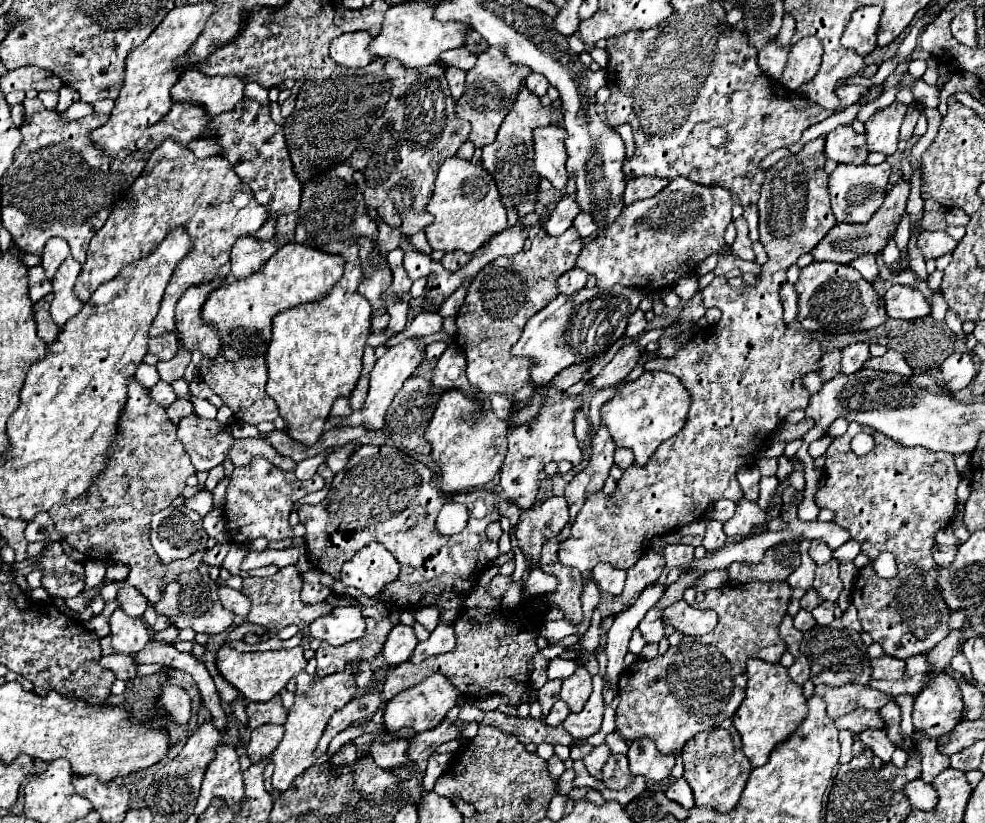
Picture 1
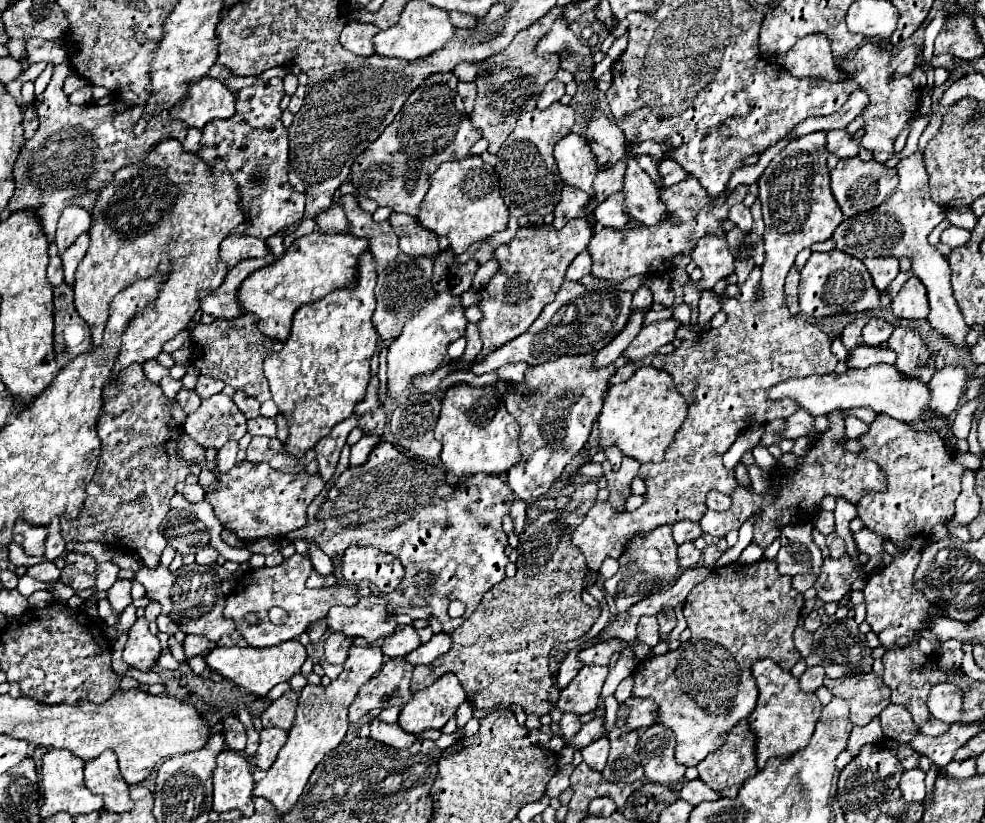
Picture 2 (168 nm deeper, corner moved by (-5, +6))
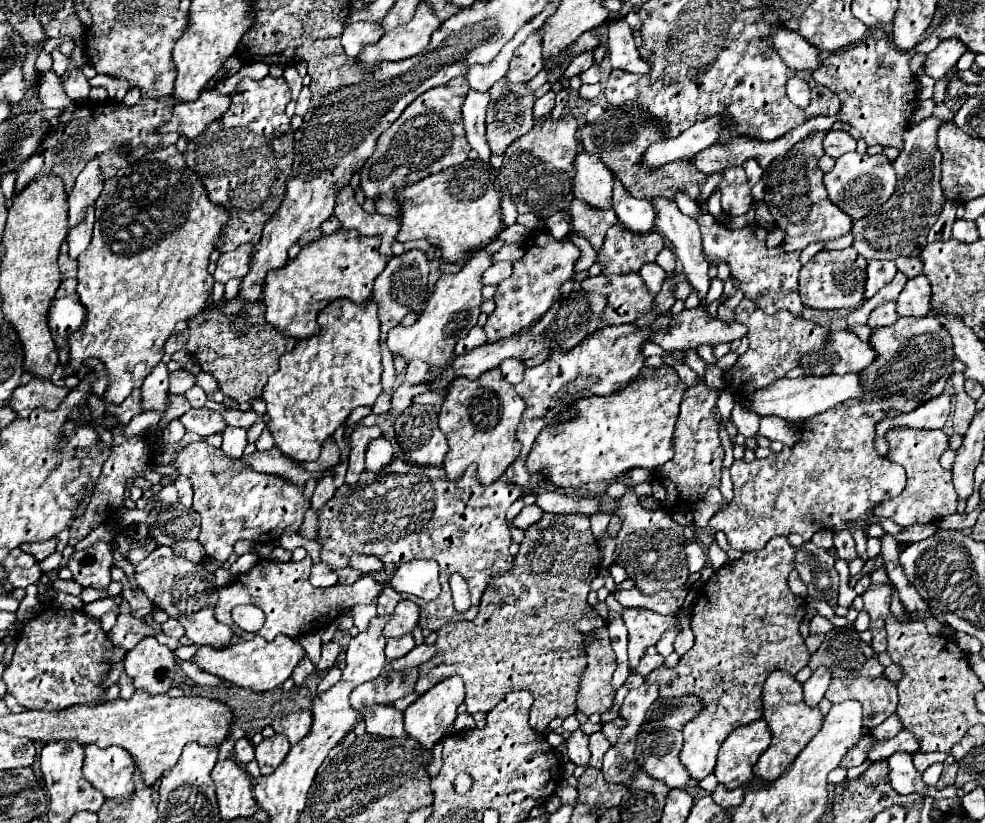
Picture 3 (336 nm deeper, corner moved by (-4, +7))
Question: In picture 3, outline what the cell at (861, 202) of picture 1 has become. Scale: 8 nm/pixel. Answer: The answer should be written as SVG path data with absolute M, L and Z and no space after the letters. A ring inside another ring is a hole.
M848 152L836 160L834 170L824 174L824 186L828 190L828 198L842 210L846 212L852 220L860 220L868 216L872 210L880 208L896 188L896 174L892 164L884 154L858 154L858 152Z

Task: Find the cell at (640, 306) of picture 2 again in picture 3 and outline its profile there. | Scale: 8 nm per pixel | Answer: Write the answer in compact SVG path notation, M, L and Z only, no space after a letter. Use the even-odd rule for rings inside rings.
M656 262L644 264L644 266L642 266L642 270L640 270L638 274L642 276L642 280L646 282L646 286L648 286L648 290L650 290L652 294L660 292L662 282L664 282L664 278L666 278L666 272L664 272Z

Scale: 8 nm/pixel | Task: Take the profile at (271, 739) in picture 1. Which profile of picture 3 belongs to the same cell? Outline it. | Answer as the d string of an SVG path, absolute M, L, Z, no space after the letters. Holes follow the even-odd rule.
M274 734L272 738L258 744L256 760L260 764L262 774L274 772L274 768L278 768L278 764L282 764L282 760L286 758L286 752L290 752L290 742L286 740L286 736L280 736L280 734Z

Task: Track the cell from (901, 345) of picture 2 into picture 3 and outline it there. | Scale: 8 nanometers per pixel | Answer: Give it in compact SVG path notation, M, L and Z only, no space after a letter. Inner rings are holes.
M928 314L922 318L898 318L892 326L872 328L868 344L874 348L876 360L860 372L862 386L866 386L866 396L862 400L846 400L826 412L820 412L818 416L812 416L810 420L804 420L800 424L800 440L794 446L784 446L778 454L770 454L762 460L756 458L752 462L734 460L730 468L734 500L726 510L718 512L710 520L714 530L722 530L726 534L732 548L742 552L762 550L770 538L790 534L800 534L806 540L812 540L818 530L828 528L832 532L840 532L850 524L856 524L866 532L870 526L868 518L874 514L874 508L902 492L906 486L906 472L900 464L894 464L876 452L874 428L878 420L888 416L890 410L912 412L926 400L932 400L944 392L946 380L954 372L952 340L946 328L942 328L942 322Z

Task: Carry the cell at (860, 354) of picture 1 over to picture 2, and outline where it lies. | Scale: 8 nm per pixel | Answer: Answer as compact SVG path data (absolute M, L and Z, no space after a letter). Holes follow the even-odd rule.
M871 319L871 321L863 327L861 337L863 337L863 343L865 343L865 345L877 347L877 345L885 343L891 333L893 333L893 329L891 329L891 325L887 325L885 319Z

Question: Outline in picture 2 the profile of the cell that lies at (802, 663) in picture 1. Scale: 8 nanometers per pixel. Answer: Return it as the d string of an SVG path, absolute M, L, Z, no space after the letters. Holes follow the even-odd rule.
M815 665L815 667L807 667L805 669L805 673L799 677L799 683L801 683L803 691L815 691L817 687L823 685L823 679L825 679L823 667Z

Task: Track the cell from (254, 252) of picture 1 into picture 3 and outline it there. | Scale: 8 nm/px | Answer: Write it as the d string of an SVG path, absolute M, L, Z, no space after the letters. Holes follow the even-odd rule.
M232 250L226 254L220 254L218 258L218 268L214 272L214 280L226 284L230 278L242 278L250 270L250 260L252 260L252 250Z

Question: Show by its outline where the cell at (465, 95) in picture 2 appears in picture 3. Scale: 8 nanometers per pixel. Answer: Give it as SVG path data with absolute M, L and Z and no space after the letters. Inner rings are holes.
M470 90L464 106L462 106L462 116L464 116L464 124L466 124L466 134L468 134L468 142L470 146L479 154L479 159L490 165L492 152L488 148L486 141L486 108L488 108L488 94L486 92L476 92Z

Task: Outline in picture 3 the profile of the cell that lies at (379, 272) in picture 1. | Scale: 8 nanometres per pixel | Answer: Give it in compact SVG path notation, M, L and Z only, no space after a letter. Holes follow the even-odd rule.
M350 184L336 190L336 212L334 216L342 224L344 230L358 230L358 232L382 232L382 246L380 252L392 256L392 242L400 230L400 220L390 216L380 216L378 212L368 214L356 200L356 192Z

